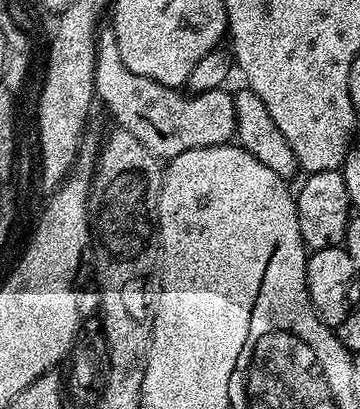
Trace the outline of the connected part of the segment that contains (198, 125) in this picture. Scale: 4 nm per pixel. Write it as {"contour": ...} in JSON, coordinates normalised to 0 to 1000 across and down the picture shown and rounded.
{"contour":[[[289,66],[275,73],[267,93],[267,171],[261,174],[261,193],[267,196],[264,235],[311,274],[311,286],[322,293],[319,303],[336,315],[361,320],[361,330],[372,330],[372,340],[383,340],[383,350],[394,350],[394,359],[406,359],[436,389],[472,389],[483,379],[506,379],[506,369],[528,369],[539,359],[583,359],[586,355],[628,355],[653,337],[656,330],[656,240],[642,225],[631,227],[631,215],[586,218],[569,227],[547,227],[525,232],[500,218],[475,218],[450,203],[439,203],[428,193],[406,193],[394,183],[372,183],[372,174],[361,174],[361,164],[350,164],[350,154],[339,154],[339,132],[328,125],[328,95],[317,86],[317,76],[306,66]]]}

